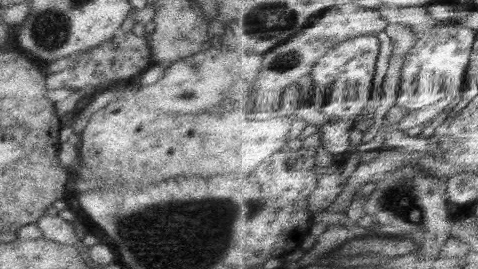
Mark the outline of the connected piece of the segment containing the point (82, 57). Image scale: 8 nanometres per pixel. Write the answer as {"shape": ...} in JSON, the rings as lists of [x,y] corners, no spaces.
{"shape":[[[120,31],[114,38],[77,55],[77,62],[64,70],[46,75],[47,89],[81,89],[86,86],[102,87],[113,80],[131,78],[151,64],[152,56],[146,35],[136,36],[129,31]]]}

